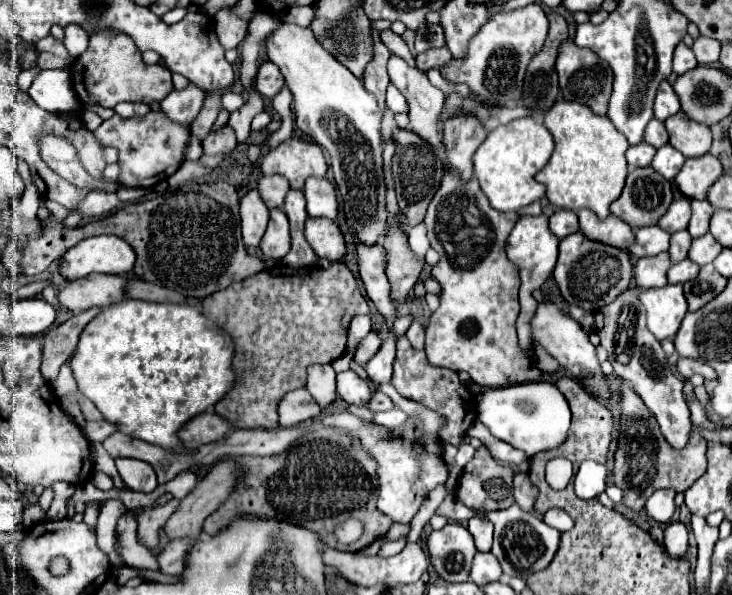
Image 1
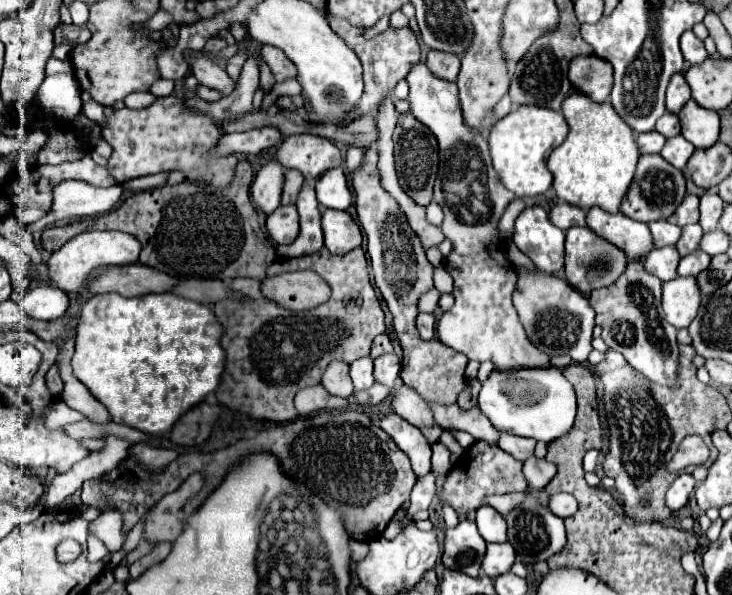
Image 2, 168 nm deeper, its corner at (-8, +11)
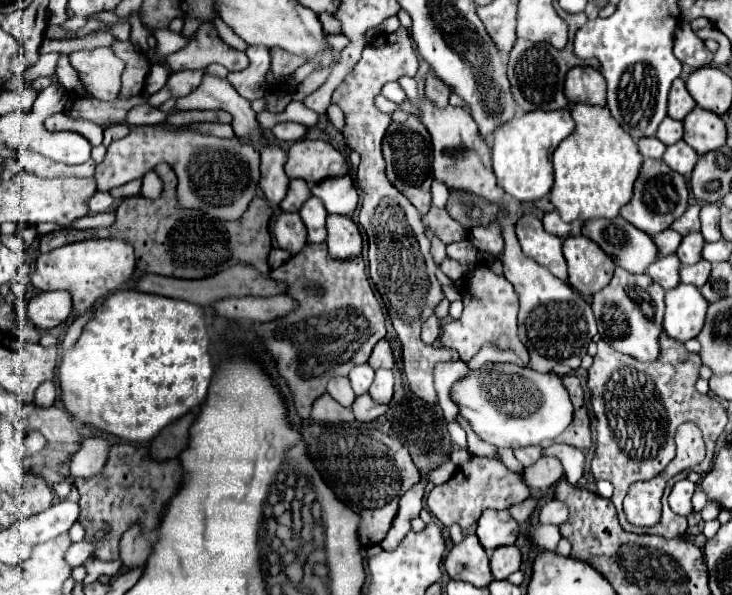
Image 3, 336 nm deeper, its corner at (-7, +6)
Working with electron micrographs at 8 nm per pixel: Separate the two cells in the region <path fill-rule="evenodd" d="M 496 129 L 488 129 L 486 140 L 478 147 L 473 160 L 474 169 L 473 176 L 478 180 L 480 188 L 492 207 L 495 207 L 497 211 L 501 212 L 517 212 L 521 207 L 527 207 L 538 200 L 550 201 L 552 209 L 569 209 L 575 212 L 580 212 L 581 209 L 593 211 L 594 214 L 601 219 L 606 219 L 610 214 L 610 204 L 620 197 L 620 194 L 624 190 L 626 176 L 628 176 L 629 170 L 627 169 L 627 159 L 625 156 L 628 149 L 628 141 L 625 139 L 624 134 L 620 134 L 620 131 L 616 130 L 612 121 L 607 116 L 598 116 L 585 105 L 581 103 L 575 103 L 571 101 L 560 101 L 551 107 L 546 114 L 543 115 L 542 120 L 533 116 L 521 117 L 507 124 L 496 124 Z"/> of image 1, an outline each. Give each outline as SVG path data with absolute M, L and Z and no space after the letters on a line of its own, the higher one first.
M566 100L551 107L542 122L555 144L549 162L535 175L536 181L546 187L545 201L554 205L552 209L586 209L600 220L606 219L610 204L620 197L629 173L625 156L629 144L624 134L616 130L609 117L598 116L587 106Z
M533 116L521 117L507 124L496 124L494 127L494 131L488 129L486 140L473 157L473 176L478 180L488 202L497 211L517 212L521 207L527 207L538 200L544 201L546 187L536 181L535 175L547 165L555 149L554 139L548 128L543 125L542 120Z

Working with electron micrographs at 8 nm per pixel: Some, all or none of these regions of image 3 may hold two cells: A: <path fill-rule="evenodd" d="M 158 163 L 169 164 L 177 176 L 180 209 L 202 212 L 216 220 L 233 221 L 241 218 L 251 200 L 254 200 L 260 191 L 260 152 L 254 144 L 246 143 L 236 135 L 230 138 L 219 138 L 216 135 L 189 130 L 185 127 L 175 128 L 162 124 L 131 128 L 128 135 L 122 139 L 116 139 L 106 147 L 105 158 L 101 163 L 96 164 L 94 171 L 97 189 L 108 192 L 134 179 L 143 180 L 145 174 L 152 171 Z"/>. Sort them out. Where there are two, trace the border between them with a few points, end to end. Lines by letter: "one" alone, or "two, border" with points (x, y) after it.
A: one

